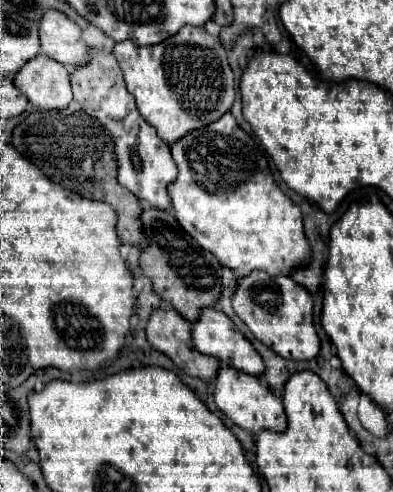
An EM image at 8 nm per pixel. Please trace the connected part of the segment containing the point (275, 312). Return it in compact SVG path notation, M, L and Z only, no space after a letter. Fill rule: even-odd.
M248 274L238 278L232 292L232 308L250 332L270 350L290 360L310 360L320 350L320 340L312 320L312 298L290 276Z

